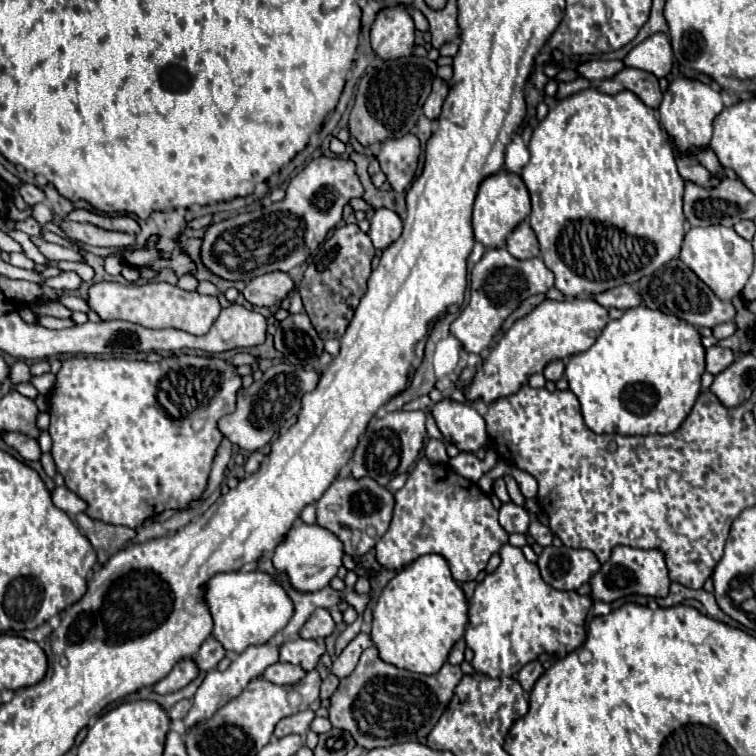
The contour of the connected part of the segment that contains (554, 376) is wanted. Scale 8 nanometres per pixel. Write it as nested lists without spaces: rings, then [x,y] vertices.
[[[552,360],[552,362],[544,368],[542,374],[546,376],[546,380],[558,382],[558,380],[562,378],[562,374],[564,374],[564,362],[562,362],[562,360]]]

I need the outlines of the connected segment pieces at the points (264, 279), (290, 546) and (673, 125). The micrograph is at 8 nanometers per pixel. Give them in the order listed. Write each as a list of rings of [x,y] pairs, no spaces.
[[[270,272],[264,276],[256,276],[244,288],[244,298],[252,306],[278,306],[290,292],[296,288],[294,280],[286,272]]]
[[[302,524],[290,528],[290,532],[284,536],[284,540],[274,548],[272,564],[278,572],[286,574],[290,584],[298,592],[318,592],[324,586],[330,584],[330,580],[336,576],[338,568],[342,566],[344,548],[340,548],[340,540],[332,536],[332,532],[324,532],[318,524]]]
[[[678,74],[664,92],[664,100],[658,112],[660,112],[660,124],[674,138],[676,148],[688,154],[690,146],[700,146],[700,148],[708,146],[708,140],[712,138],[712,120],[722,112],[722,108],[724,108],[722,96],[716,90],[712,90],[708,84],[702,84],[700,80]]]

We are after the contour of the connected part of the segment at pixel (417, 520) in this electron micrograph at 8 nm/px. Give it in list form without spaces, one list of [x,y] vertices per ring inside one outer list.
[[[428,458],[418,460],[416,468],[410,472],[408,482],[404,488],[394,492],[394,510],[392,510],[392,522],[388,532],[380,538],[380,544],[376,544],[376,556],[382,568],[388,570],[400,570],[412,560],[424,556],[424,554],[440,554],[448,560],[452,576],[458,582],[476,580],[478,572],[482,572],[490,560],[492,554],[500,552],[500,548],[508,542],[508,532],[500,528],[496,508],[492,500],[478,488],[478,484],[462,478],[456,474],[450,464],[432,464]]]

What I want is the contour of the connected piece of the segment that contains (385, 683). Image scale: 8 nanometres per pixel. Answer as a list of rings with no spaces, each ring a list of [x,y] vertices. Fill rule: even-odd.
[[[370,646],[362,652],[356,670],[342,678],[340,686],[330,696],[328,720],[334,728],[350,732],[356,744],[364,750],[420,740],[426,738],[436,726],[460,678],[460,666],[452,666],[450,662],[430,676],[396,668],[380,660],[378,650]]]

